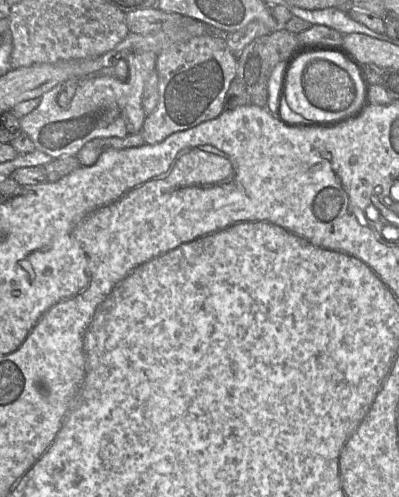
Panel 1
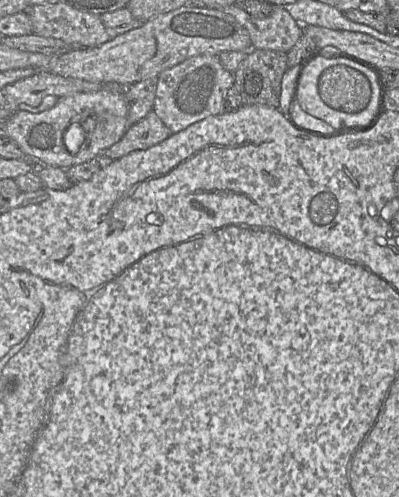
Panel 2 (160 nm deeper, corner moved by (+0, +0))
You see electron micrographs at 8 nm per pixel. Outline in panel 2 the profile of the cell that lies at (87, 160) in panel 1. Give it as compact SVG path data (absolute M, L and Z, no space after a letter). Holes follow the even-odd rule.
M151 110L139 122L131 125L123 137L101 154L103 161L114 161L133 151L148 149L168 137L171 132Z

